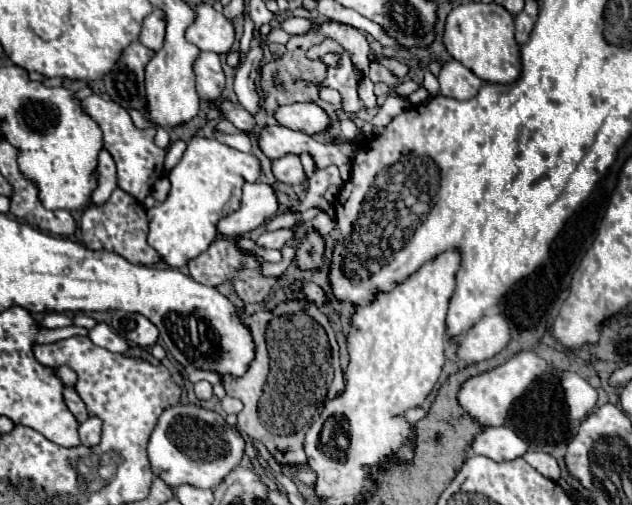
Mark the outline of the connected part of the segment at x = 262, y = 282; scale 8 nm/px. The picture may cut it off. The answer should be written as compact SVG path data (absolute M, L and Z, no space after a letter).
M225 238L215 240L209 250L205 250L203 254L199 254L197 258L193 258L189 262L189 272L191 276L205 284L205 286L217 286L223 284L227 280L235 282L235 292L237 296L243 300L243 304L253 304L253 302L263 302L271 290L271 286L275 284L275 278L265 278L259 272L259 262L251 256L243 256L231 242L227 242Z

